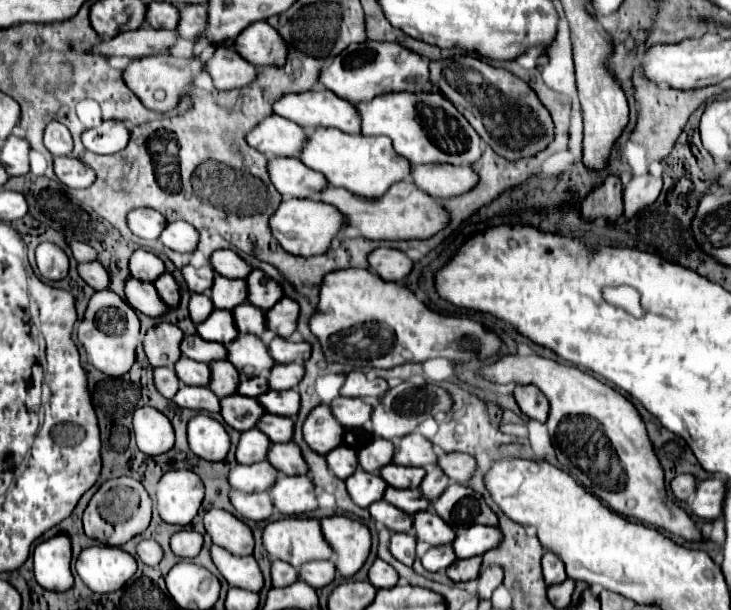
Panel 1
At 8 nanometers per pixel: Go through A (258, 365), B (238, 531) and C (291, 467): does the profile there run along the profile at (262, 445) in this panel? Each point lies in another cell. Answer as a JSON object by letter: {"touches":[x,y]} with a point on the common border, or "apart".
{"A":"apart","B":"apart","C":{"touches":[267,450]}}

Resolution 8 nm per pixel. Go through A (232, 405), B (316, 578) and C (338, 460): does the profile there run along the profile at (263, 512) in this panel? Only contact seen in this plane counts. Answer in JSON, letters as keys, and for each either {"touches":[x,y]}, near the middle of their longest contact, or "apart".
{"A":"apart","B":"apart","C":"apart"}

